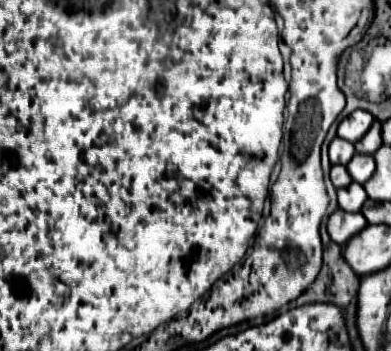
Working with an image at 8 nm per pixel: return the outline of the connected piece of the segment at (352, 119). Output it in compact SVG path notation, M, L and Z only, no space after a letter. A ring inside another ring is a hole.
M354 111L350 117L346 117L338 125L338 137L346 139L350 143L356 143L366 135L372 121L374 121L374 117L368 111Z

